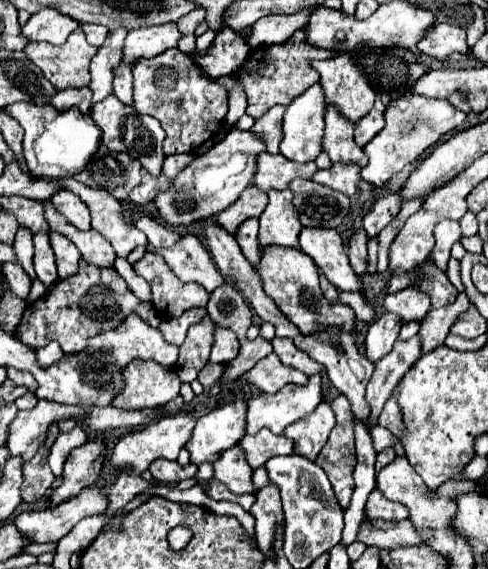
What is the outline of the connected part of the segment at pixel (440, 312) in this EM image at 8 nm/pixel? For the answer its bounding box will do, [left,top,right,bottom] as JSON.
[419,292,471,356]

